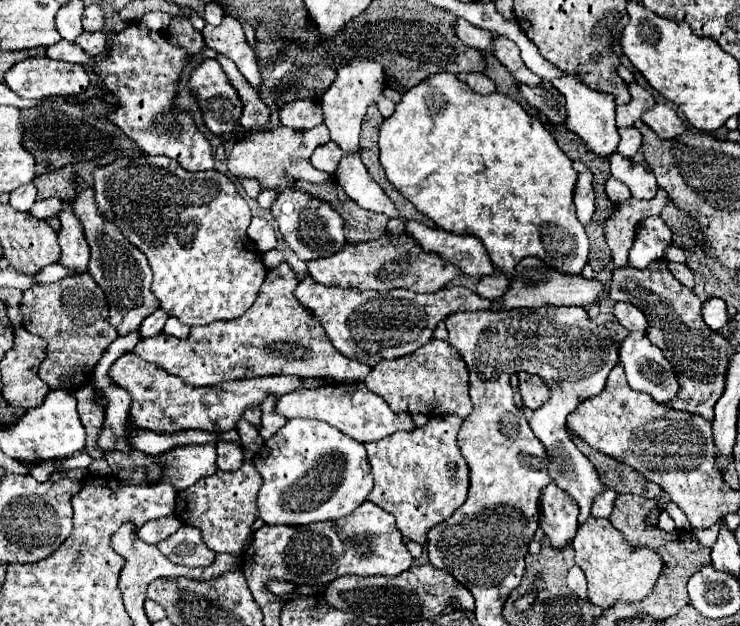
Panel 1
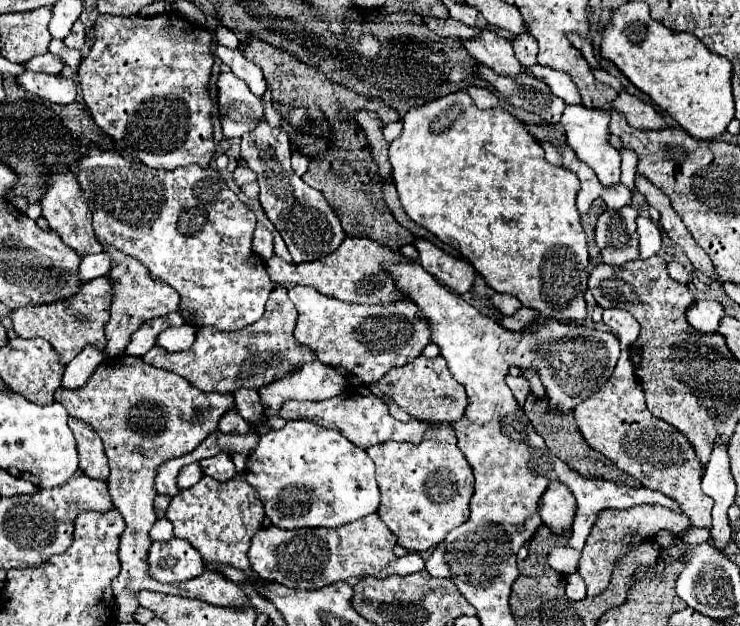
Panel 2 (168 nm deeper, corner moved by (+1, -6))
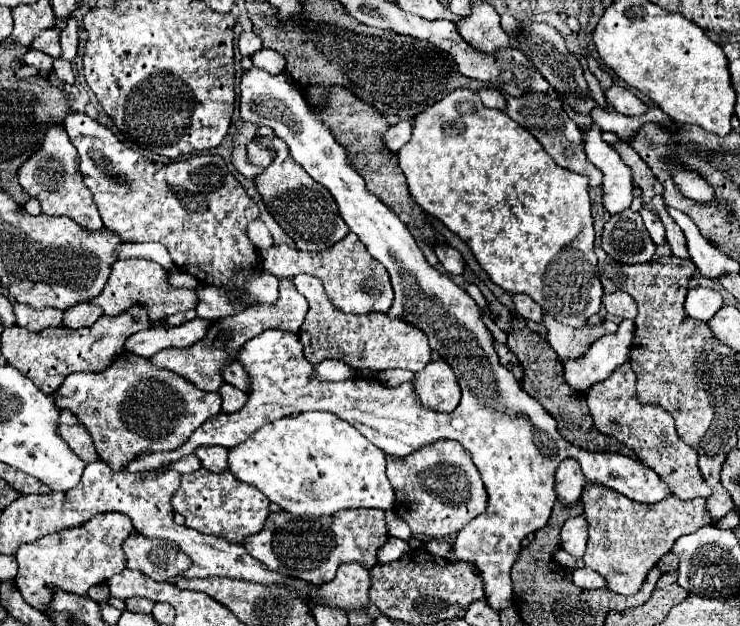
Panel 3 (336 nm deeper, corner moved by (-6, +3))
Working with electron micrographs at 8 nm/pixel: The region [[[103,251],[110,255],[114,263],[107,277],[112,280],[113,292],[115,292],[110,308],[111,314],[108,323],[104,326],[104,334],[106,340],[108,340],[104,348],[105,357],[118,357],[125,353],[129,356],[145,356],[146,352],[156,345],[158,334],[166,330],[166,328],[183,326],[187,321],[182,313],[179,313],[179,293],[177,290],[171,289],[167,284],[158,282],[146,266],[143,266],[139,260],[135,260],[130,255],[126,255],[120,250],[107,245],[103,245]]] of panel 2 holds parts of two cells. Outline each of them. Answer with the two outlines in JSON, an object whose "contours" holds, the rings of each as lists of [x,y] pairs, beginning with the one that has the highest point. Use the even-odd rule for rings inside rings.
{"contours":[[[[103,245],[103,251],[110,255],[114,263],[107,277],[112,280],[113,292],[115,292],[110,308],[111,314],[108,323],[104,326],[104,334],[108,340],[104,354],[105,357],[118,357],[125,354],[134,332],[144,322],[179,311],[180,297],[177,290],[171,289],[165,283],[158,282],[139,260],[107,245]]],[[[179,311],[147,320],[134,332],[125,353],[129,356],[145,356],[146,352],[156,345],[158,334],[166,330],[166,328],[183,326],[186,321],[187,319]]]]}

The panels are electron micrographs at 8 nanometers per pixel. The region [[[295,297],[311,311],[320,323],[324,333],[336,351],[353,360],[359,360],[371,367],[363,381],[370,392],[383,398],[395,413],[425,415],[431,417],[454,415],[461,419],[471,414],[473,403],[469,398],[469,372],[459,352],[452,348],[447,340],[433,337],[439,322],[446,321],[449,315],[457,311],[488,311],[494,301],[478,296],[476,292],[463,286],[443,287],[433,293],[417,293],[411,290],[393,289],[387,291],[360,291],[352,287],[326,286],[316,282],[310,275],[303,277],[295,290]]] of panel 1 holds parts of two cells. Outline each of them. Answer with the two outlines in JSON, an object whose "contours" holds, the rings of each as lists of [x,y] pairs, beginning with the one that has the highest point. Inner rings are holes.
{"contours":[[[[310,275],[299,281],[294,293],[298,302],[316,315],[320,323],[323,323],[324,333],[335,346],[336,351],[341,352],[347,358],[364,362],[370,367],[383,359],[399,359],[418,351],[418,348],[434,338],[433,330],[442,320],[447,322],[449,315],[457,311],[488,311],[494,305],[494,301],[486,300],[478,296],[476,292],[471,292],[468,288],[459,285],[443,287],[433,293],[417,293],[404,289],[360,291],[352,287],[326,286],[326,284],[316,282]]],[[[431,338],[418,351],[399,359],[383,359],[371,367],[365,380],[370,392],[383,398],[395,413],[431,417],[454,415],[461,419],[471,414],[469,372],[459,352],[447,340]]]]}

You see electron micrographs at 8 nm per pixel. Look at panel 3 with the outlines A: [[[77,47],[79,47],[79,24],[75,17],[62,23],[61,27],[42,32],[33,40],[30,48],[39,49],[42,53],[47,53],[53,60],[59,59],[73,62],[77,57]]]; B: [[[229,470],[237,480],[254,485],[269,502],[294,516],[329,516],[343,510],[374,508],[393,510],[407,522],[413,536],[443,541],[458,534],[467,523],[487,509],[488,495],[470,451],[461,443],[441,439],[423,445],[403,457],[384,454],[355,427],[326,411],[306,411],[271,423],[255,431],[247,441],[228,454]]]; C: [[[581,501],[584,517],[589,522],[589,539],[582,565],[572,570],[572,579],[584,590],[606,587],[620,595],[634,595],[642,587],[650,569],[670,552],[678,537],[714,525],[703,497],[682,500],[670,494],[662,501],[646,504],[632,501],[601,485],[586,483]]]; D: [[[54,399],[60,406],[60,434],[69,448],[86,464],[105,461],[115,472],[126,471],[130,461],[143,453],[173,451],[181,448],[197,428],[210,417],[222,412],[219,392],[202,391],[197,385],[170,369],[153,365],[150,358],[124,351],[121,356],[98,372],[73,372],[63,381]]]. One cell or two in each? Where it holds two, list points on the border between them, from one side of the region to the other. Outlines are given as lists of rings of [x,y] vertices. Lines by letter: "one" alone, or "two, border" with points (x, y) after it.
A: two, border (59, 27), (59, 42), (61, 56)
B: two, border (385, 454), (385, 475), (394, 492), (394, 505), (392, 509)
C: two, border (582, 565), (592, 568), (604, 580), (606, 586)
D: two, border (61, 409), (68, 408), (88, 430), (100, 459)

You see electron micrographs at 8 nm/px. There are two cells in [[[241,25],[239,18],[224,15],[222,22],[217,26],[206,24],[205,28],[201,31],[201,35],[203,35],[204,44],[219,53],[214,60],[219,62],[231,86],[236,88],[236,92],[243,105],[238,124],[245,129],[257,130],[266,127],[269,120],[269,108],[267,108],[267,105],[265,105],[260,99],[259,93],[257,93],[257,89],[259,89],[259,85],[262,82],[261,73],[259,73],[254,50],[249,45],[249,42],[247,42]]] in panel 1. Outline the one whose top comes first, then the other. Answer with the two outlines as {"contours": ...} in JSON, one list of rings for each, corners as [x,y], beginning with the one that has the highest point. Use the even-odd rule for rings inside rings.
{"contours":[[[[224,15],[217,26],[206,24],[201,35],[207,47],[233,61],[251,87],[259,89],[261,73],[254,50],[247,42],[241,25],[239,18]]],[[[219,54],[214,60],[219,62],[231,86],[236,88],[236,92],[243,105],[238,124],[245,129],[252,130],[266,127],[269,120],[269,108],[267,108],[267,105],[260,99],[257,89],[251,87],[251,84],[247,82],[245,77],[243,77],[241,72],[237,69],[237,65],[229,60],[229,58]]]]}

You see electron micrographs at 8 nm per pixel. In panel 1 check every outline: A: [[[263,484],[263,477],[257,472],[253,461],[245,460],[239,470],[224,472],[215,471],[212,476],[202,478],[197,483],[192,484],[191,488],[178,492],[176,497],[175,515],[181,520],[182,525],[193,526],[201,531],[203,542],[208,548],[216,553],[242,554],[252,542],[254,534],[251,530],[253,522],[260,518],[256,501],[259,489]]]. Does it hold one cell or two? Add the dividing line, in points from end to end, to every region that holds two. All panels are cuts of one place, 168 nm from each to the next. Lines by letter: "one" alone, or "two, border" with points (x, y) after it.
A: one

